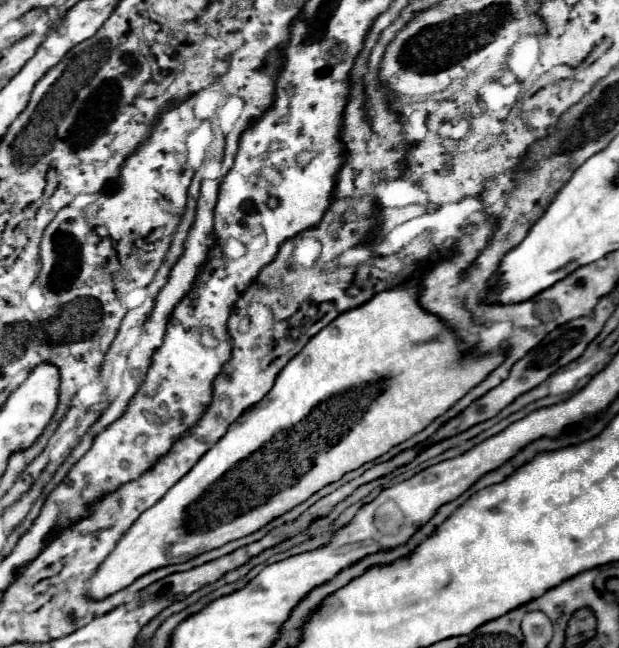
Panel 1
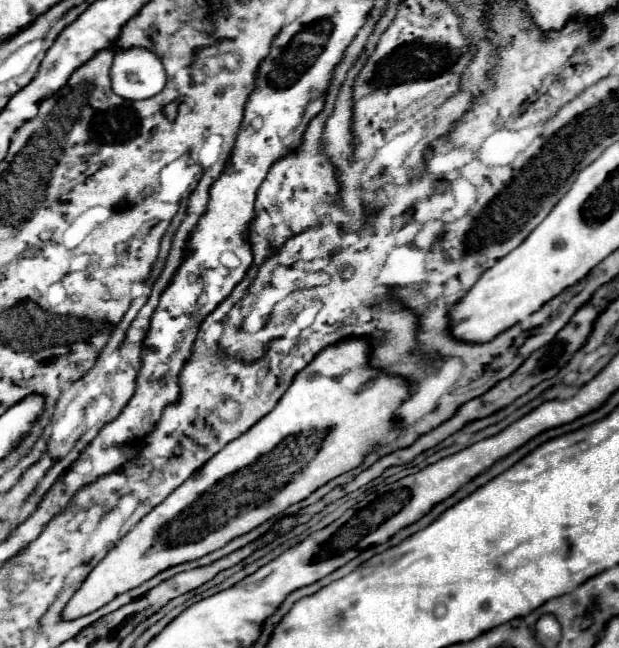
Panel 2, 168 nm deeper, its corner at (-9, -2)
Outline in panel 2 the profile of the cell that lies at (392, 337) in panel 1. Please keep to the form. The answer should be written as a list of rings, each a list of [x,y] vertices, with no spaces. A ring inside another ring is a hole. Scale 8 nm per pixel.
[[[347,338],[347,342],[337,342],[335,346],[325,348],[295,376],[295,382],[289,386],[287,394],[283,394],[271,414],[263,416],[251,430],[247,430],[247,434],[241,434],[209,462],[205,462],[191,478],[187,478],[159,506],[139,520],[139,524],[131,528],[113,546],[113,550],[107,552],[107,556],[89,572],[79,590],[71,596],[61,612],[61,618],[75,620],[87,616],[111,602],[117,594],[137,588],[159,572],[223,548],[233,538],[257,528],[271,516],[281,514],[291,504],[305,500],[311,492],[335,476],[357,468],[365,454],[395,428],[393,414],[399,408],[399,402],[405,402],[409,394],[409,386],[403,382],[403,378],[381,374],[369,366],[367,346],[367,338]]]

